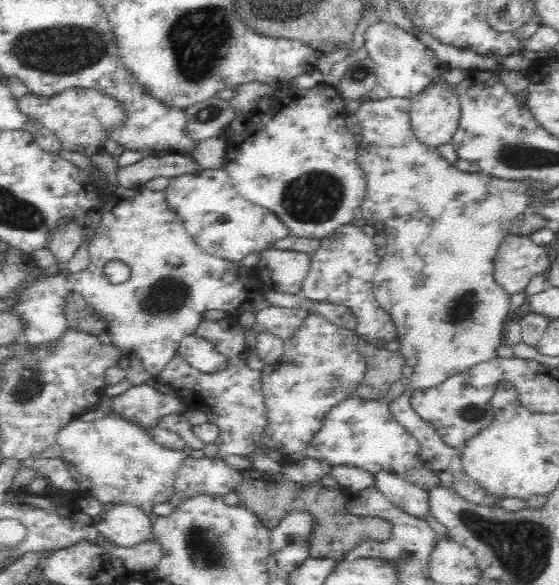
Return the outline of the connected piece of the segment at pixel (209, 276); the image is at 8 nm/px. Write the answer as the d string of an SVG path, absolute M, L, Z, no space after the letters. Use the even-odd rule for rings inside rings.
M142 186L135 188L132 192L124 192L113 198L111 204L106 209L106 212L101 215L100 223L98 223L95 232L92 235L89 251L91 261L88 267L79 273L69 274L69 281L72 282L72 285L74 286L72 287L73 293L82 297L82 300L86 302L86 306L88 306L95 315L98 315L100 320L104 320L104 324L106 324L105 333L110 336L110 339L112 340L111 345L117 347L120 351L128 354L132 358L140 359L142 369L144 369L148 375L157 379L162 371L166 369L166 365L168 365L168 363L172 361L172 358L177 355L180 342L182 342L186 337L196 334L196 331L205 319L204 313L206 313L206 311L225 311L231 315L235 315L235 313L243 309L255 295L254 289L252 288L253 285L250 281L250 279L255 276L253 269L245 267L242 263L230 263L224 261L222 258L213 257L209 254L203 253L194 243L190 234L186 231L184 224L176 217L173 210L166 205L163 191L152 191ZM114 260L122 261L131 268L130 279L119 285L111 285L108 280L105 279L105 274L103 273L104 265Z

